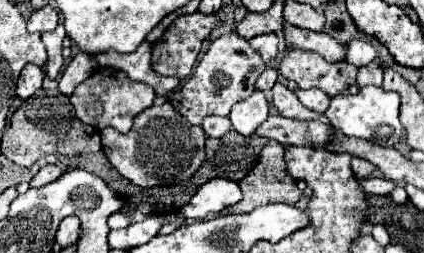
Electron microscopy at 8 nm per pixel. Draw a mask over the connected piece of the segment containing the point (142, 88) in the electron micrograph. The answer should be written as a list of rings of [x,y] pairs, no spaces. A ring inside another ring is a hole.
[[[97,68],[97,72],[93,72],[93,76],[89,76],[89,80],[79,84],[71,94],[71,104],[75,106],[75,114],[81,118],[81,122],[97,130],[111,126],[121,134],[131,130],[133,118],[139,112],[153,106],[153,100],[155,100],[155,92],[153,88],[149,88],[149,84],[133,82],[129,80],[129,76],[125,76],[125,72],[113,68]]]

